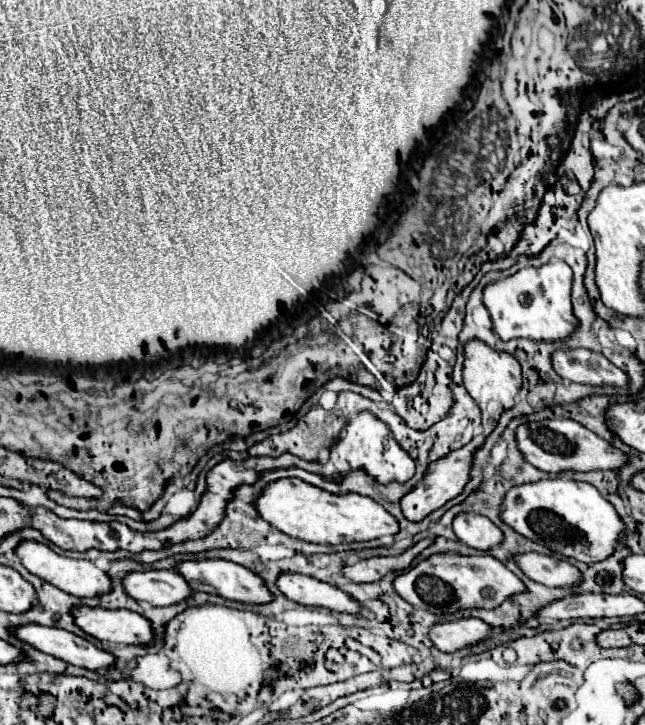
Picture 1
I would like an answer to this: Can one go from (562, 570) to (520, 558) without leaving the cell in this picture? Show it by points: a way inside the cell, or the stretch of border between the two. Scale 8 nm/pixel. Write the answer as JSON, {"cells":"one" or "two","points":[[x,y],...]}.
{"cells":"one","points":[[553,577]]}

